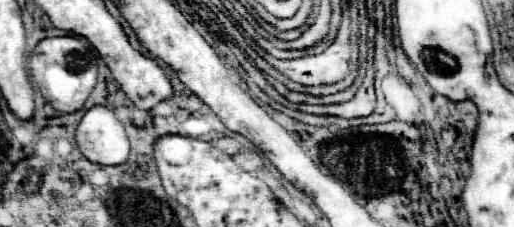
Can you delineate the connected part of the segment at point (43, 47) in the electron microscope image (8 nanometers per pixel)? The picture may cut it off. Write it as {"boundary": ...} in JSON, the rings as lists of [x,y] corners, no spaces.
{"boundary":[[[50,37],[42,39],[30,55],[32,81],[42,97],[62,113],[74,113],[82,109],[84,101],[96,85],[96,59],[90,49],[78,37]]]}

